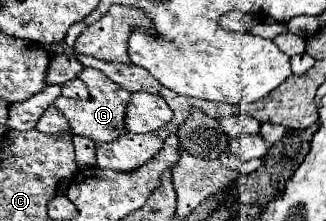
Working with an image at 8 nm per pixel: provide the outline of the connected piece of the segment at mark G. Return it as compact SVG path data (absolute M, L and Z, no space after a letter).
M86 67L80 73L80 79L88 85L90 97L85 100L75 100L60 95L54 105L64 113L64 117L68 119L68 125L72 127L72 131L76 135L84 135L88 139L92 139L94 143L110 143L114 139L118 139L120 135L126 133L126 107L128 107L128 99L130 93L126 89L122 89L120 85L112 83L108 77L100 70Z

